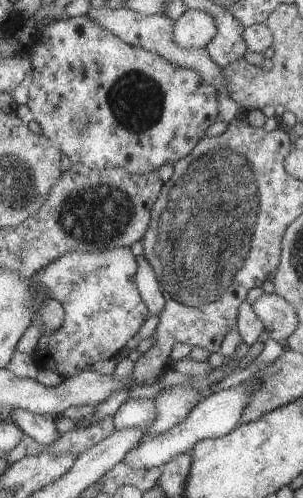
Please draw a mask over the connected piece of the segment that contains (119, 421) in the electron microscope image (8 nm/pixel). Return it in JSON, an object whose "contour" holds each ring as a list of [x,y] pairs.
{"contour":[[[128,399],[113,417],[115,430],[125,430],[125,428],[139,428],[147,430],[153,425],[157,417],[155,410],[155,400],[153,399]]]}

